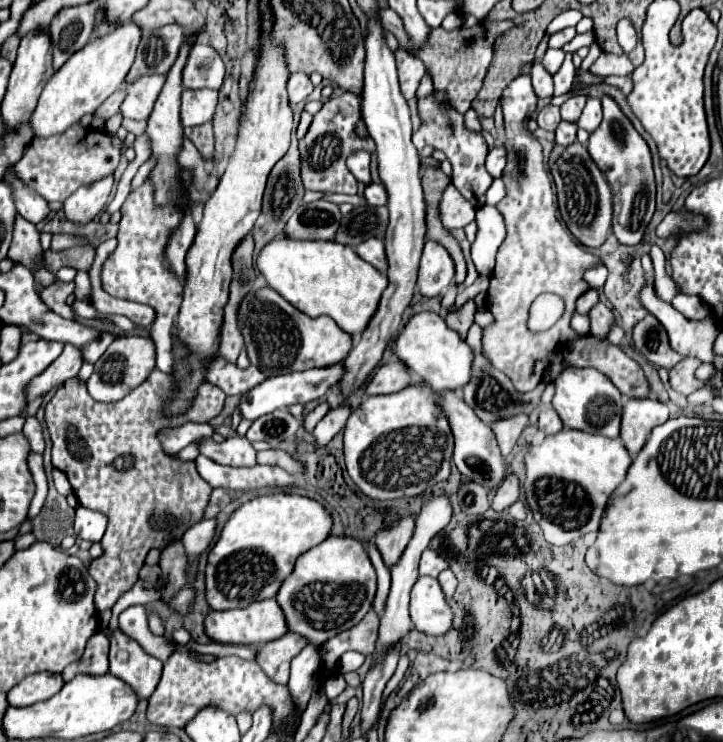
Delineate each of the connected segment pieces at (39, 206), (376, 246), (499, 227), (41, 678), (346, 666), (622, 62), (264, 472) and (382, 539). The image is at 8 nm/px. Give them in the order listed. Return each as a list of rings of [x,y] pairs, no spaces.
[[[11,169],[5,173],[5,179],[13,183],[15,203],[17,203],[19,215],[21,215],[23,219],[27,219],[29,223],[33,223],[33,225],[45,221],[47,215],[51,213],[47,201],[45,201],[41,195],[37,195],[33,189],[27,189],[25,185],[19,185],[19,181],[15,181],[15,175],[13,175]]]
[[[367,239],[367,241],[363,241],[361,245],[355,247],[355,253],[357,253],[363,261],[367,261],[367,263],[371,263],[375,269],[379,269],[381,273],[387,273],[385,245],[383,245],[381,239]]]
[[[483,205],[477,211],[477,239],[471,245],[471,257],[479,275],[491,275],[495,267],[495,255],[505,239],[505,221],[497,207]]]
[[[37,673],[37,675],[25,677],[19,685],[15,685],[7,693],[7,701],[13,707],[27,707],[27,705],[33,705],[33,703],[39,703],[39,701],[47,701],[49,697],[59,693],[59,689],[63,685],[65,683],[63,683],[61,675]]]
[[[351,651],[351,653],[345,653],[343,657],[341,657],[341,665],[339,665],[339,673],[347,673],[347,671],[357,671],[361,665],[365,663],[365,655],[361,655],[361,653],[355,653],[355,651]]]
[[[603,51],[591,66],[590,72],[594,75],[609,77],[609,75],[629,75],[633,69],[635,67],[631,65],[627,55],[615,55]]]
[[[199,455],[195,459],[199,475],[213,487],[227,491],[253,491],[261,487],[287,487],[295,483],[295,477],[279,467],[255,465],[251,469],[235,469],[225,465],[215,465],[215,461]]]
[[[415,515],[401,517],[395,525],[379,529],[379,533],[375,535],[375,545],[381,551],[387,567],[399,561],[399,555],[403,553],[403,549],[407,547],[407,541],[411,539],[413,525],[415,525]]]

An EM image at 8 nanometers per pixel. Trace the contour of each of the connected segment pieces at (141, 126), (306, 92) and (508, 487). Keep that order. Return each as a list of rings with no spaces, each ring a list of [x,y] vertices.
[[[124,118],[121,124],[123,128],[125,128],[129,133],[134,134],[135,136],[139,136],[145,133],[146,125],[146,120],[136,121],[127,118]]]
[[[293,73],[289,79],[289,85],[287,85],[287,91],[289,91],[289,97],[305,97],[307,99],[313,91],[313,83],[307,73]]]
[[[515,475],[507,477],[501,487],[495,491],[495,497],[493,497],[493,503],[491,503],[491,509],[493,511],[505,511],[509,509],[521,495],[521,489],[519,489],[519,481]]]

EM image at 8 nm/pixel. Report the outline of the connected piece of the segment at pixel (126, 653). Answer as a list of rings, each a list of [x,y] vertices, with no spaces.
[[[105,627],[103,631],[111,639],[109,673],[125,681],[135,691],[137,699],[149,699],[161,679],[163,663],[147,655],[143,647],[121,629],[111,631]]]

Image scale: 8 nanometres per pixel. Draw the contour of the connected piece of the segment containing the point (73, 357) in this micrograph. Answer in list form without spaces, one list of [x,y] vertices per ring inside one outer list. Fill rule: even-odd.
[[[67,343],[63,353],[57,357],[57,361],[51,363],[51,367],[47,367],[39,377],[35,377],[35,381],[31,381],[31,385],[27,387],[27,401],[33,401],[45,395],[49,389],[63,385],[63,381],[79,373],[81,365],[83,365],[81,349]]]

